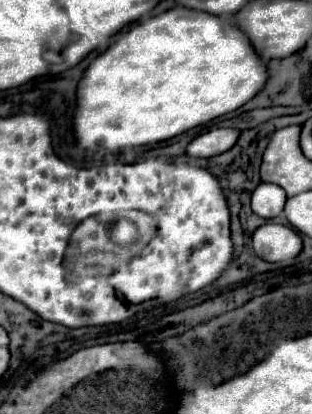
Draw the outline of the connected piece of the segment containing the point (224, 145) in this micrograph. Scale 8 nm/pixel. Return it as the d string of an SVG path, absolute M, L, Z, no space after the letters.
M215 127L215 129L199 135L197 139L193 139L187 147L187 155L213 157L223 151L229 151L237 143L239 133L241 131L233 129L233 127Z

